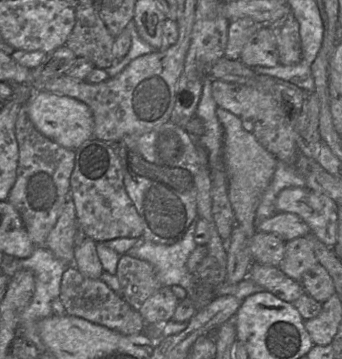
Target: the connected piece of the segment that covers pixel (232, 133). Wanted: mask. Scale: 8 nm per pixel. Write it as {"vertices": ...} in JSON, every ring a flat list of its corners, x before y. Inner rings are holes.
{"vertices":[[220,107,216,109,216,115,224,129,223,161,228,175,228,197,234,212,234,226,228,239,226,282,235,284,247,277,253,263,250,245,256,232,256,211,262,194,273,177,278,160,244,127,238,116]]}

